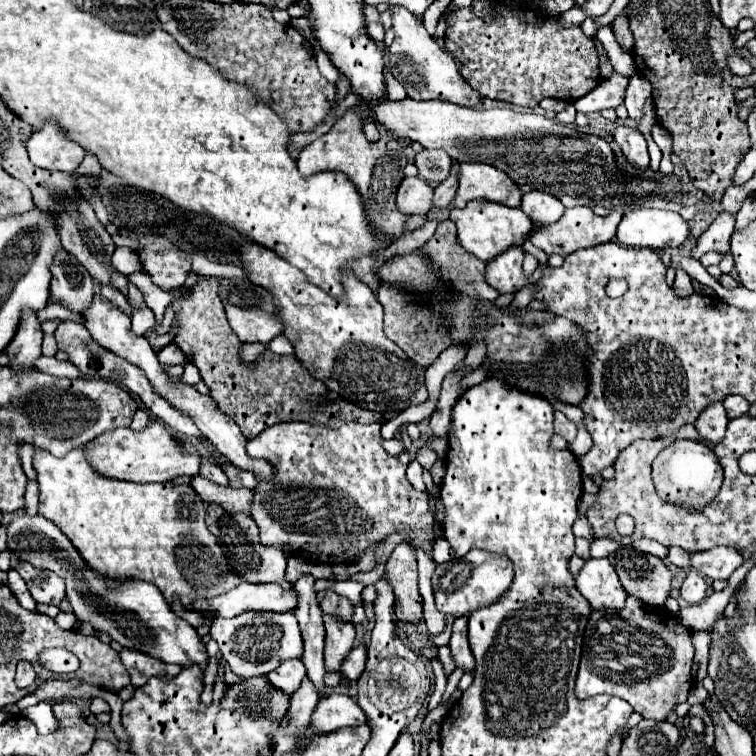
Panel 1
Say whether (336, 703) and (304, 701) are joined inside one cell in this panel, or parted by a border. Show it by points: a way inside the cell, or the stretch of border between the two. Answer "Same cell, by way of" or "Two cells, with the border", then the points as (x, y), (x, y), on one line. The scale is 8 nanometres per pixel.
Two cells, with the border (304, 740), (304, 735), (307, 731), (312, 711), (315, 709), (315, 706), (317, 706), (317, 702), (319, 702), (320, 697)

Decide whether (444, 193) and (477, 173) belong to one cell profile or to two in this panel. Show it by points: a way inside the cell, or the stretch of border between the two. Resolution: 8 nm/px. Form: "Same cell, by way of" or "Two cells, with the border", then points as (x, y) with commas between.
Two cells, with the border (450, 207), (450, 205), (453, 203), (453, 200), (455, 199), (455, 194), (458, 188), (457, 174), (459, 169), (459, 163)

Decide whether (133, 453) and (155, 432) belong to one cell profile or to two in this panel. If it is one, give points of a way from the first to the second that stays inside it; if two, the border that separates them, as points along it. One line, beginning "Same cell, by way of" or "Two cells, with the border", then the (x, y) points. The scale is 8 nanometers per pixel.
Same cell, by way of (145, 444)

